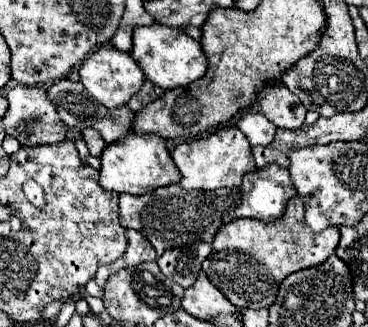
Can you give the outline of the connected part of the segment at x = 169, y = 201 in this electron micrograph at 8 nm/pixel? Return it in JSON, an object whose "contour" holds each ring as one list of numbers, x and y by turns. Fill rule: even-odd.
{"contour":[[272,164,262,170,244,174,244,180,238,188,204,192,184,190,176,184,170,184,156,188,154,192,144,196,120,194,120,224,124,228,138,230,144,238,150,240,156,254,162,256,164,250,180,248,192,244,194,240,212,242,216,232,236,218,256,218,262,222,274,222,284,214,284,206,294,194,296,188,292,186,288,170]]}

